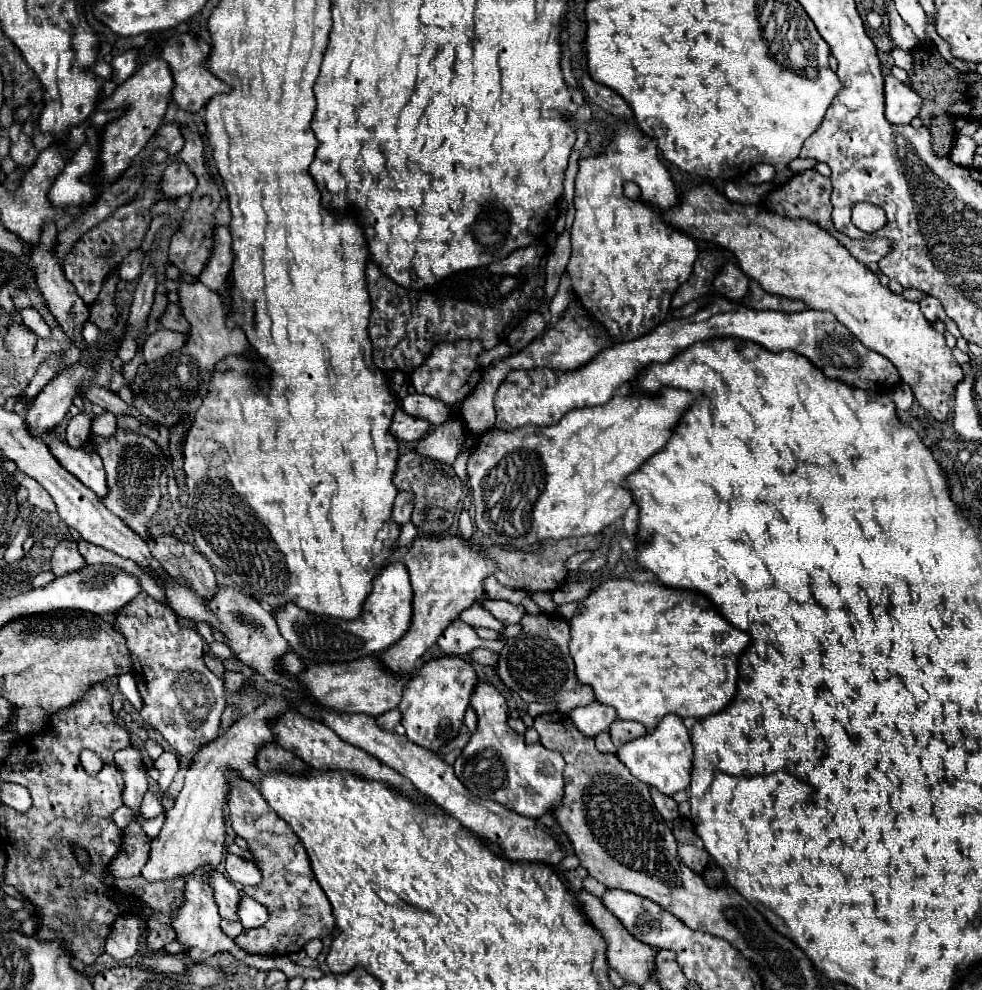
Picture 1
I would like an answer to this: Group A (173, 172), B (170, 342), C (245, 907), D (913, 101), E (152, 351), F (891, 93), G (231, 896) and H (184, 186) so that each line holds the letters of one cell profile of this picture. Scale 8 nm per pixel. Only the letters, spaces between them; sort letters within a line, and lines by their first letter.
A H
B E
C
D F
G

